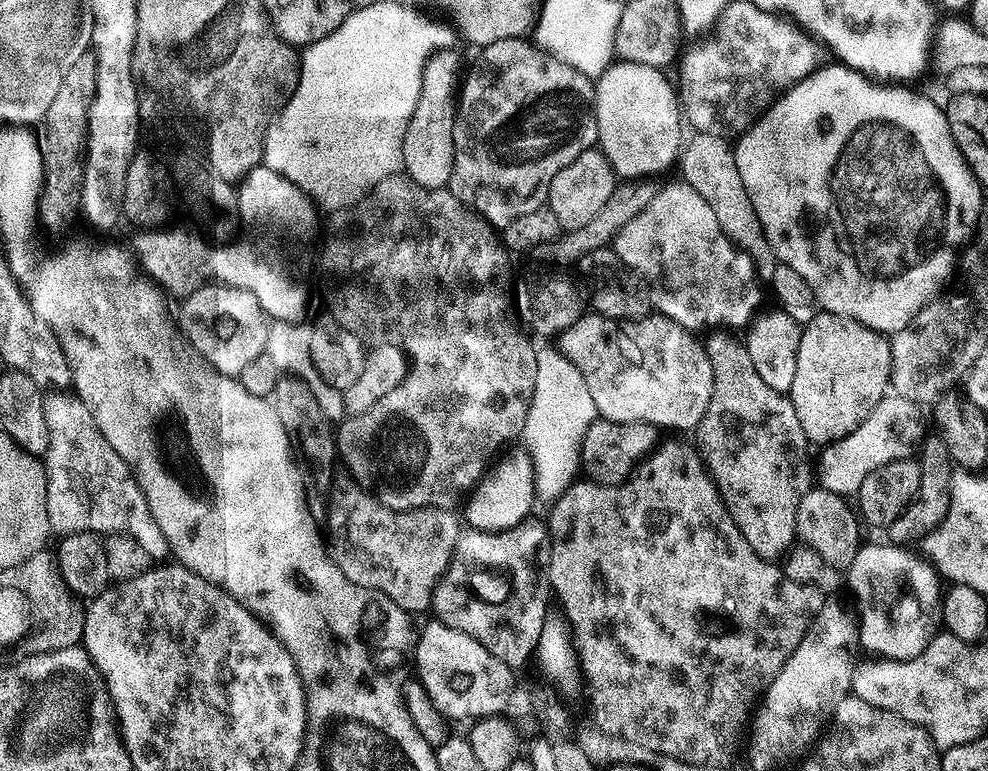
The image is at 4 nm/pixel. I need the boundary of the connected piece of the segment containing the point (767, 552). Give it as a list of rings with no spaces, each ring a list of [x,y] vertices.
[[[728,330],[713,332],[716,333],[706,340],[712,367],[712,393],[704,417],[694,429],[695,443],[724,509],[738,526],[742,538],[750,542],[754,554],[766,561],[776,562],[797,539],[796,507],[814,484],[814,464],[808,461],[810,445],[802,430],[802,422],[798,422],[798,414],[794,414],[791,395],[762,382],[758,370],[754,370],[754,362],[750,362],[747,343]]]

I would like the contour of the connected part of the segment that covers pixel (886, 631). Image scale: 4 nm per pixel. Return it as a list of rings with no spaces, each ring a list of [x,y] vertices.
[[[883,542],[884,544],[868,544],[865,543],[861,547],[860,551],[856,553],[854,562],[846,569],[846,576],[852,583],[852,590],[856,594],[857,598],[860,599],[860,608],[858,607],[858,623],[860,626],[860,642],[859,647],[861,649],[866,648],[868,653],[877,654],[879,657],[888,660],[909,660],[914,658],[918,654],[922,654],[922,650],[926,650],[928,643],[937,636],[942,628],[942,588],[940,592],[940,584],[942,585],[941,577],[938,575],[935,567],[927,559],[915,556],[915,551],[909,550],[904,546],[897,546],[891,542]]]

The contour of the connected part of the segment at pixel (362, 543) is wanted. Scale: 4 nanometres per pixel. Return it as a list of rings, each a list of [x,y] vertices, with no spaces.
[[[337,479],[326,497],[326,547],[338,570],[342,570],[342,574],[346,574],[350,582],[386,594],[409,614],[424,611],[427,613],[432,606],[432,589],[448,569],[448,563],[454,555],[452,546],[458,542],[458,532],[456,536],[456,524],[452,521],[452,514],[442,508],[406,508],[399,512],[388,508],[368,489],[361,488],[355,480]]]

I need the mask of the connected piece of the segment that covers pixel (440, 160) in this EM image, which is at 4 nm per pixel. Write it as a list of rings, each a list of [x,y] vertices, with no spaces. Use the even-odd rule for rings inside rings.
[[[448,48],[442,49],[441,52],[439,50],[433,51],[424,61],[424,72],[420,75],[420,97],[414,106],[414,114],[408,120],[406,134],[402,142],[403,171],[414,182],[418,182],[418,186],[443,188],[447,185],[452,173],[454,166],[454,122],[456,121],[456,105],[458,103],[454,93],[458,88],[458,77],[461,75],[459,72],[460,56]]]

